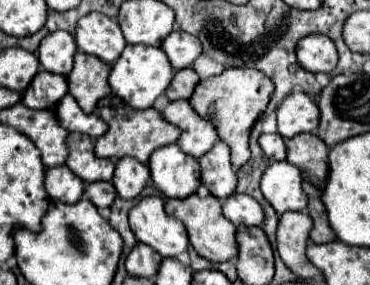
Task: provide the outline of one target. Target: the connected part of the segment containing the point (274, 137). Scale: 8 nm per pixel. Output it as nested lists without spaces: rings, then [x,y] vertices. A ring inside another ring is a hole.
[[[261,134],[259,136],[259,146],[265,152],[265,156],[273,160],[285,160],[285,140],[279,134]]]

